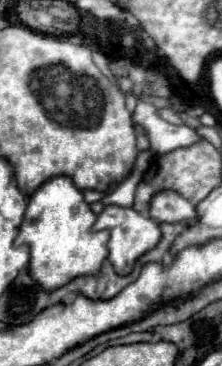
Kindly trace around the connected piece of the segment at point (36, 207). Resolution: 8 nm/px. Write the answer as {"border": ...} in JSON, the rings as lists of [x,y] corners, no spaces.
{"border":[[[54,176],[50,180],[46,180],[28,200],[28,208],[26,208],[26,218],[20,226],[20,234],[16,238],[16,246],[20,244],[28,244],[30,246],[30,274],[32,278],[44,288],[44,290],[56,290],[64,284],[68,284],[70,280],[74,280],[76,276],[82,274],[96,274],[102,268],[104,258],[108,258],[108,238],[110,232],[108,230],[100,230],[100,232],[92,232],[92,224],[96,222],[96,214],[90,210],[90,204],[84,202],[84,194],[82,190],[76,188],[76,184],[72,182],[70,176]]]}

